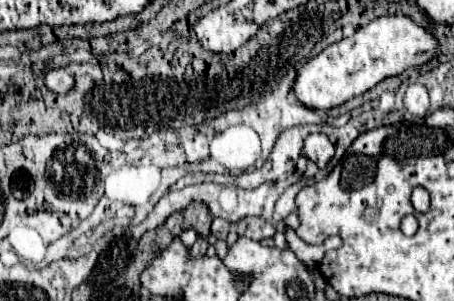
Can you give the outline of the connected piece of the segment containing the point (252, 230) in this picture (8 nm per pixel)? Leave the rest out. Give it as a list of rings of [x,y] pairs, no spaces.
[[[245,217],[237,223],[237,233],[241,237],[249,237],[249,239],[255,239],[255,241],[261,241],[265,237],[273,237],[275,229],[261,217]]]

